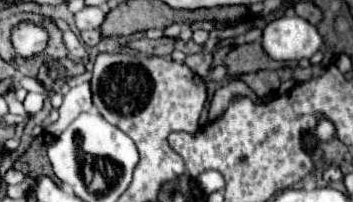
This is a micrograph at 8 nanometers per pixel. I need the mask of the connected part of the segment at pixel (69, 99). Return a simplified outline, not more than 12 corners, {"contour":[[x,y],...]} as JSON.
{"contour":[[90,82],[64,94],[60,118],[46,132],[60,136],[68,124],[92,108]]}

